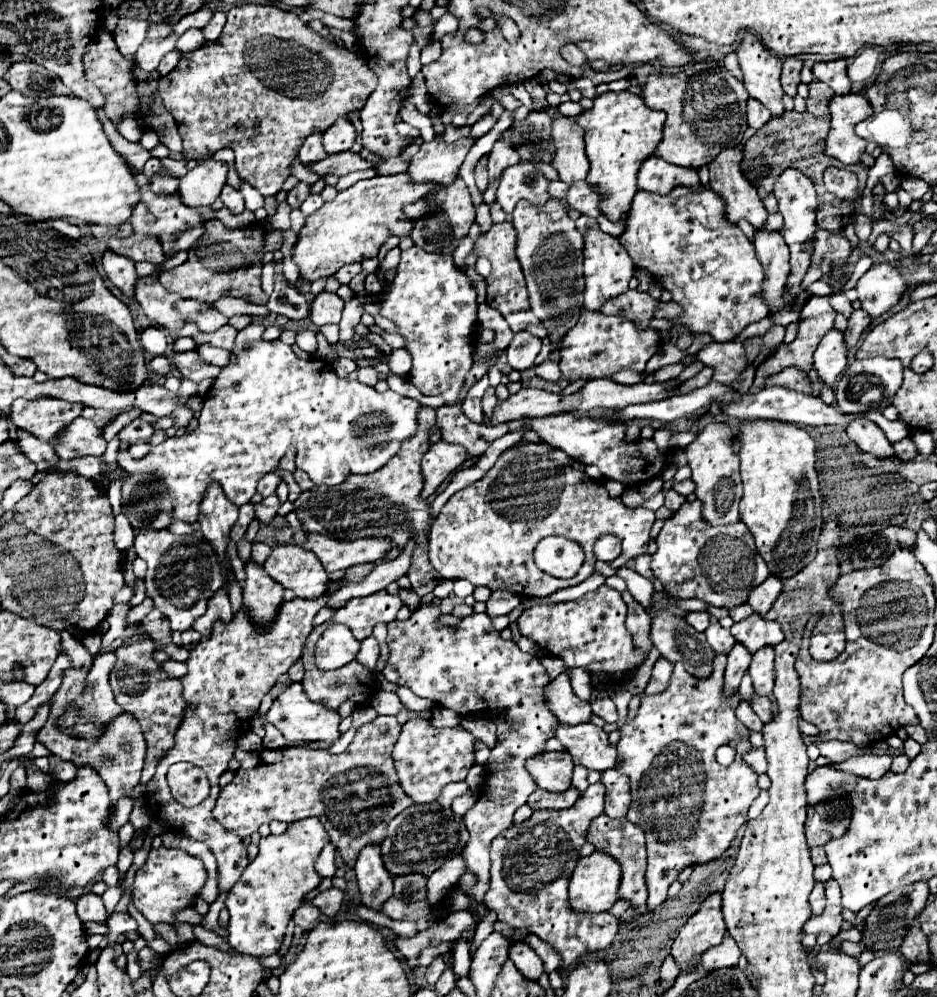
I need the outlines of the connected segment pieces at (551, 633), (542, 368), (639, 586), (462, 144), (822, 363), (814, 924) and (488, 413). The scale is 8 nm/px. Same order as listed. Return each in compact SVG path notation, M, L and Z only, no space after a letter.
M600 586L594 592L584 594L576 602L560 604L534 604L518 618L520 634L534 640L542 650L560 658L568 670L586 668L588 672L604 672L608 680L622 682L642 662L642 650L634 648L630 632L624 626L626 604L618 590Z
M554 344L554 346L552 346L552 354L550 354L542 364L538 364L538 366L536 366L536 374L538 374L540 378L544 378L544 380L556 382L556 380L560 378L558 360L560 360L560 356L558 356L558 346Z
M626 566L618 568L618 570L616 570L616 574L618 574L620 578L624 578L624 580L626 580L626 584L628 584L628 592L648 608L648 606L650 606L650 602L652 602L652 600L650 600L650 598L652 598L652 592L654 592L652 582L650 582L648 578L640 576L636 570L626 568Z
M468 136L456 140L454 144L446 144L446 142L422 144L418 154L408 164L406 174L410 174L412 182L452 184L472 142L474 140Z
M834 328L830 330L830 334L822 338L814 352L814 366L824 384L828 386L836 384L836 378L848 366L848 346L844 342L844 332Z
M830 878L830 892L826 892L826 908L820 916L812 916L806 926L804 926L804 934L814 934L818 936L820 932L830 932L830 934L838 934L840 932L840 924L842 924L842 904L840 904L840 886L838 882L834 882L834 878Z
M488 388L486 394L484 394L484 398L482 398L482 408L484 408L484 418L486 420L492 418L492 412L494 412L496 406L498 406L498 398L494 394L494 388Z

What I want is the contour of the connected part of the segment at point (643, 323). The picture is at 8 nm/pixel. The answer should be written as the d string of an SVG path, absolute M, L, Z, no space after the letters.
M628 288L626 294L620 294L618 298L610 298L610 302L604 302L600 312L610 314L610 316L614 316L614 312L618 312L620 316L636 322L638 328L648 328L654 308L656 308L654 298L650 298L646 292Z

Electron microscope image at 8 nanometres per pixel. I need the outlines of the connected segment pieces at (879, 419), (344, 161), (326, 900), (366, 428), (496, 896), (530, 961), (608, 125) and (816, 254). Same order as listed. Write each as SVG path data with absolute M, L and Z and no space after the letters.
M878 410L866 412L866 418L872 420L872 422L886 434L886 438L888 438L890 442L898 442L898 440L902 440L902 438L906 438L906 436L910 434L910 430L908 430L908 426L906 426L904 422L900 422L900 420L890 422L890 420L886 420L886 418L882 416L882 412L878 412Z
M342 152L342 154L328 154L326 158L314 162L308 166L312 172L316 174L338 174L338 176L344 176L348 172L354 172L354 170L366 170L366 168L374 168L372 162L366 162L362 160L358 154L354 152Z
M330 888L330 890L320 892L320 894L312 900L312 904L318 906L318 908L322 910L322 914L334 916L334 914L340 910L340 906L342 906L342 898L344 898L344 892L342 892L340 888Z
M248 324L238 332L234 346L238 362L224 368L214 380L212 388L204 396L204 408L200 410L198 426L192 432L167 438L140 460L133 459L128 452L118 454L119 466L128 473L156 474L164 482L166 494L174 500L174 520L184 520L190 524L196 522L198 504L210 480L220 482L224 494L236 506L250 502L250 498L256 494L258 478L274 470L290 446L296 448L296 468L304 470L314 484L332 486L340 484L348 474L376 472L400 450L402 442L412 438L418 430L418 400L400 396L392 390L380 394L372 386L338 378L328 362L318 358L302 360L288 344L280 340L266 342L262 332L262 324Z
M602 782L590 784L570 810L536 810L522 824L506 828L490 844L492 878L484 904L498 914L500 922L518 930L528 930L548 942L562 958L562 964L556 970L558 974L564 974L580 960L606 950L620 926L620 920L610 912L582 914L572 910L568 902L570 874L566 874L566 866L568 862L572 862L572 868L576 866L580 848L586 842L588 826L592 818L604 810L604 792Z
M516 942L516 946L510 948L510 960L528 980L538 980L540 974L544 972L542 960L526 942Z
M624 90L604 92L596 96L594 106L574 116L572 120L584 128L586 156L590 160L590 172L586 180L598 186L600 196L606 196L600 202L600 210L610 220L620 220L630 210L630 202L638 192L636 172L642 160L648 158L654 152L656 144L662 140L666 112L650 110L640 96Z
M820 226L816 228L816 248L812 252L812 262L810 270L806 272L806 278L802 280L802 288L808 290L808 286L822 276L832 274L834 264L846 262L848 254L852 252L850 240L842 234L830 234L830 230L822 230Z

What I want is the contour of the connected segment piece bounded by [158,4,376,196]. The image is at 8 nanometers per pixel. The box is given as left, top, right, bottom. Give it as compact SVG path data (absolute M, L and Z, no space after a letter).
M244 4L244 6L232 8L228 12L228 22L224 26L224 32L216 42L206 42L198 50L184 54L180 58L178 66L170 74L158 78L158 94L160 94L160 98L164 96L164 108L168 112L172 112L172 116L178 124L178 130L180 130L180 136L182 136L182 142L184 142L184 150L182 150L184 158L186 160L206 158L208 154L214 154L216 150L220 150L224 146L230 146L236 152L236 172L238 172L238 176L242 180L250 182L254 188L258 188L262 196L274 196L276 192L282 190L282 182L290 174L288 166L290 166L292 158L298 154L298 150L300 150L300 146L302 146L302 142L308 134L324 132L328 126L332 126L336 122L336 118L348 116L352 110L360 110L364 106L366 98L374 92L374 88L376 88L376 76L366 66L364 58L360 58L356 52L350 52L346 48L338 48L332 40L324 40L320 34L308 30L306 23L300 20L296 13L285 12L276 6L262 6L262 4Z

